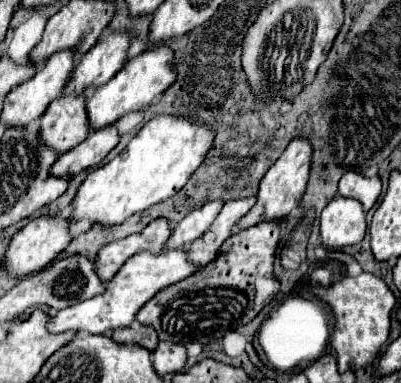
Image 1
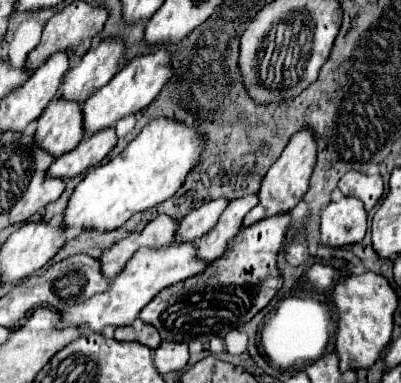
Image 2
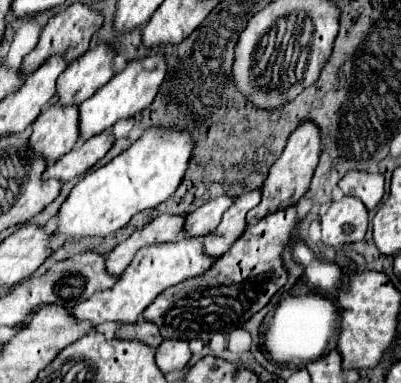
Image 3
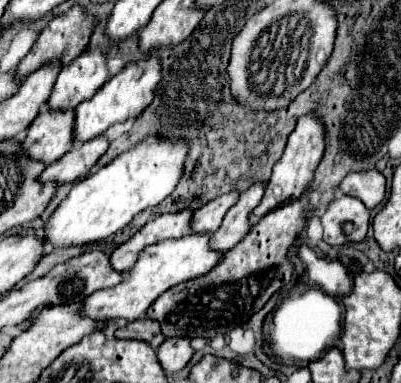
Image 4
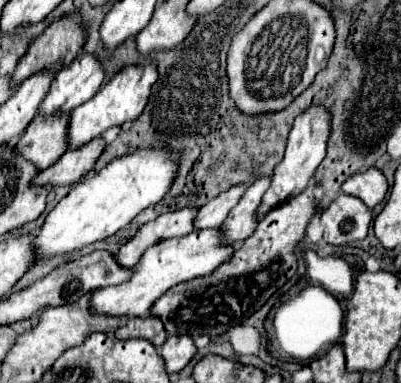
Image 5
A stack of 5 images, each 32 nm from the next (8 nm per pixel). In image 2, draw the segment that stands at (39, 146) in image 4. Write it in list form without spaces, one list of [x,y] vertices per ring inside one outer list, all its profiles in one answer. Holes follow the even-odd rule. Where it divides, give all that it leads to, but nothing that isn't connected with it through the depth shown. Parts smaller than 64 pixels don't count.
[[[56,98],[52,100],[38,120],[34,140],[54,158],[76,148],[84,140],[84,114],[82,102]]]

